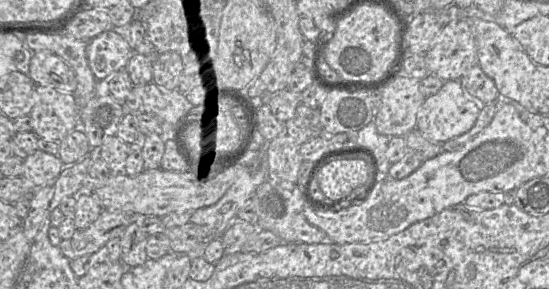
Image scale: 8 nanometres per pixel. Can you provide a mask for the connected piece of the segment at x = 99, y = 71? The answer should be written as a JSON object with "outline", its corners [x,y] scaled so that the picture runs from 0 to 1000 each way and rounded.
{"outline":[[[206,97],[166,135],[157,166],[160,225],[179,284],[228,239],[242,183],[219,104]]]}

